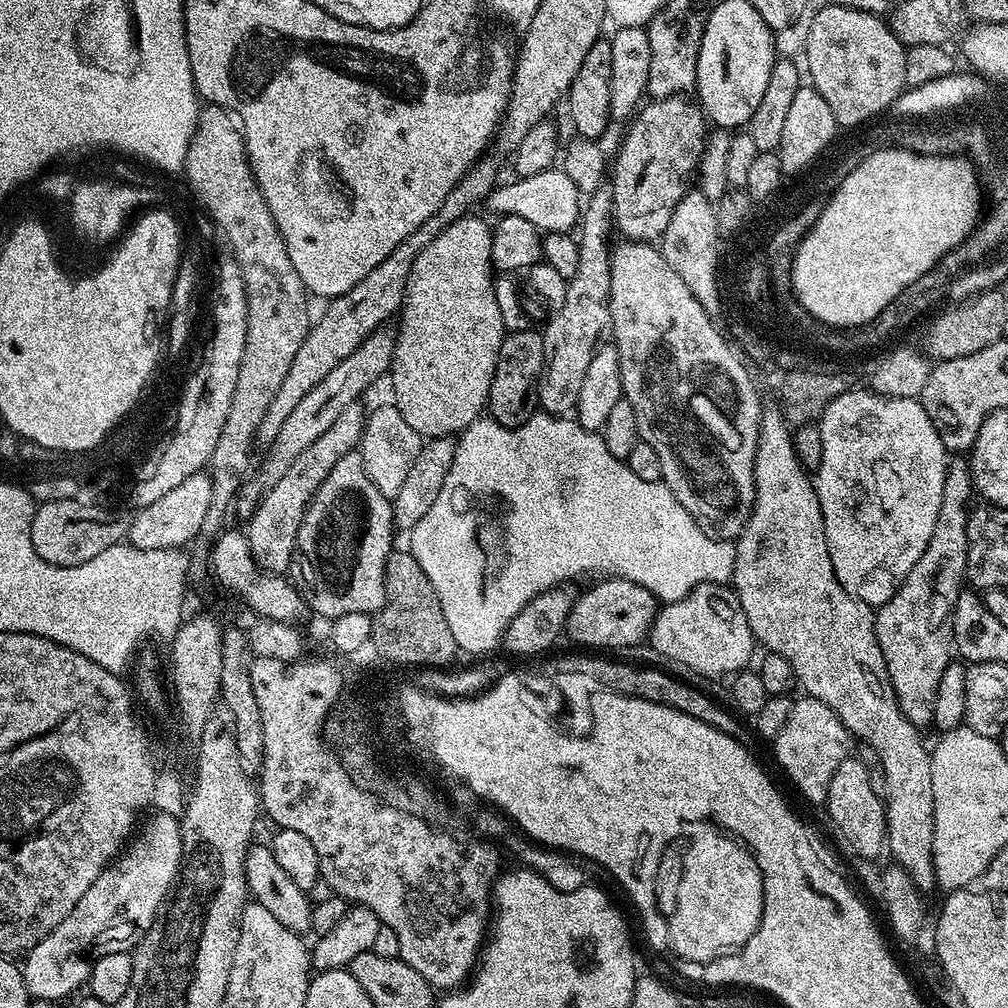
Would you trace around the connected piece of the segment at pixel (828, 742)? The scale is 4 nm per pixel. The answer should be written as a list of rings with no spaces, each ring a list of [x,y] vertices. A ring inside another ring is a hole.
[[[805,695],[804,700],[796,700],[781,732],[775,736],[776,760],[780,768],[792,779],[792,784],[812,804],[823,805],[828,799],[830,778],[843,760],[849,759],[848,740],[850,733],[842,726],[838,714],[818,702],[812,696]]]

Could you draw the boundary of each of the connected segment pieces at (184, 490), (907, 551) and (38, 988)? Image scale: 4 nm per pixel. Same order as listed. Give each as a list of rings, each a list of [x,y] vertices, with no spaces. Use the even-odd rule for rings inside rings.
[[[207,471],[199,472],[198,474],[194,474],[190,478],[186,478],[186,482],[182,482],[182,486],[178,486],[175,490],[169,490],[163,498],[158,498],[158,502],[154,502],[150,506],[146,506],[145,508],[139,509],[135,514],[136,517],[131,517],[130,523],[128,525],[128,534],[126,537],[127,543],[133,544],[136,548],[141,548],[142,550],[162,550],[163,548],[178,548],[183,549],[184,544],[188,544],[197,539],[199,534],[199,526],[202,524],[202,518],[206,517],[206,510],[209,509],[210,503],[210,494],[212,493],[212,478],[211,475]]]
[[[860,391],[834,398],[820,416],[820,469],[814,472],[814,483],[838,582],[854,598],[879,606],[896,593],[934,534],[950,456],[919,399]]]
[[[157,811],[155,815],[144,829],[141,827],[131,837],[118,859],[104,868],[98,878],[94,878],[94,886],[82,894],[78,906],[70,910],[66,919],[53,932],[46,934],[46,938],[28,949],[23,957],[22,971],[29,997],[56,1000],[75,990],[72,952],[116,950],[123,945],[120,944],[123,940],[135,941],[148,931],[156,911],[172,889],[182,858],[179,819],[171,812]]]

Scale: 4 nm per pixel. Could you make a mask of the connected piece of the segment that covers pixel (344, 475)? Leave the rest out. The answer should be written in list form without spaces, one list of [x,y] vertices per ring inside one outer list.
[[[360,451],[346,454],[346,458],[341,458],[338,466],[334,466],[334,470],[326,474],[326,482],[318,486],[298,530],[294,580],[303,595],[305,605],[311,611],[313,608],[320,616],[328,616],[327,618],[335,618],[342,614],[379,612],[388,599],[384,577],[388,570],[388,558],[394,551],[392,532],[394,533],[392,500],[384,496],[382,490],[374,486],[374,482],[370,482],[370,474],[366,474]]]

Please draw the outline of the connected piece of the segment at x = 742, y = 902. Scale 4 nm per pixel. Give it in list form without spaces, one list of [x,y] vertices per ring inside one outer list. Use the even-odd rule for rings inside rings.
[[[690,826],[686,836],[686,872],[680,888],[680,900],[652,898],[652,906],[666,930],[666,948],[659,955],[664,960],[668,959],[673,969],[680,964],[698,964],[700,968],[706,968],[722,960],[742,956],[742,952],[750,946],[754,934],[758,932],[758,924],[762,924],[764,894],[760,874],[756,864],[748,858],[748,850],[744,850],[738,842],[726,842],[724,838],[714,836],[708,828],[704,834],[704,828]]]

